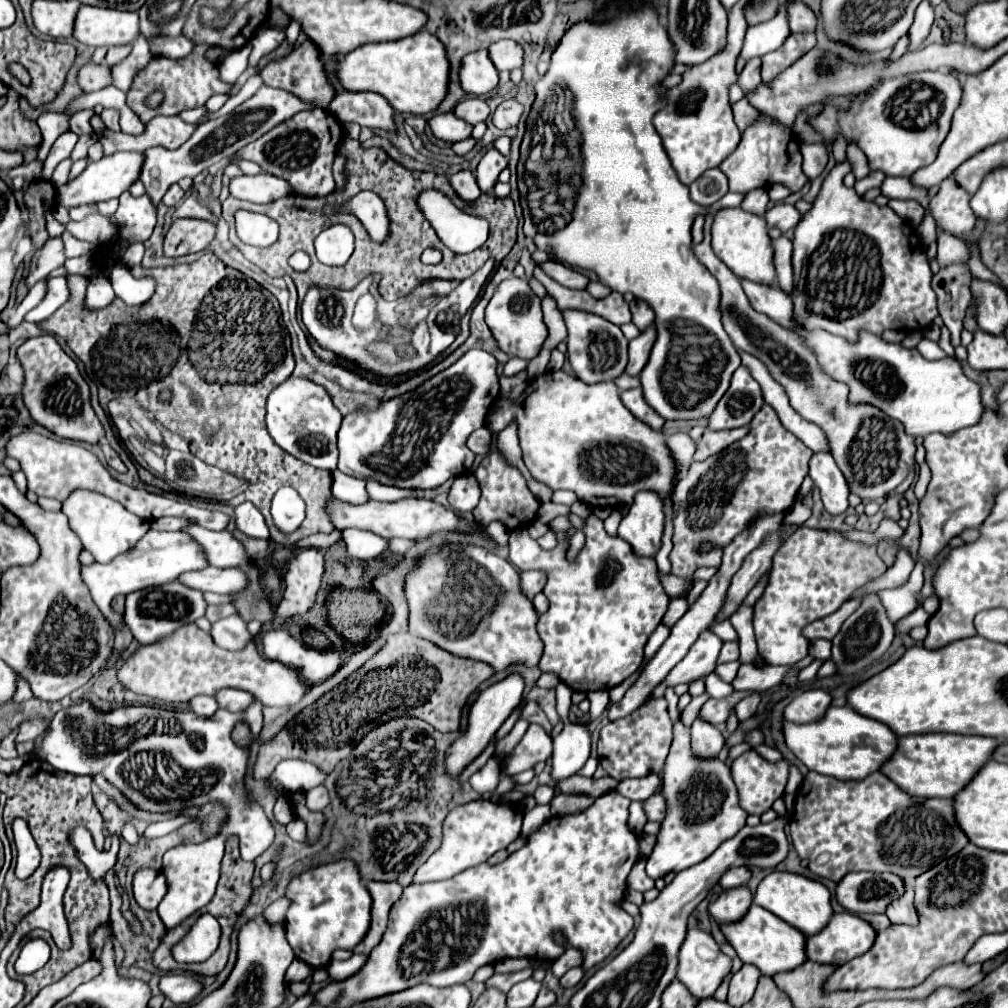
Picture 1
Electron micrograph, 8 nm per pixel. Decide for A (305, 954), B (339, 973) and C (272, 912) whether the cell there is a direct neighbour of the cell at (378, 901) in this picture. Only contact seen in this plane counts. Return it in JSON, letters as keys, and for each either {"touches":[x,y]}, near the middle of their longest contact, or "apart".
{"A":{"touches":[370,914]},"B":{"touches":[360,953]},"C":"apart"}

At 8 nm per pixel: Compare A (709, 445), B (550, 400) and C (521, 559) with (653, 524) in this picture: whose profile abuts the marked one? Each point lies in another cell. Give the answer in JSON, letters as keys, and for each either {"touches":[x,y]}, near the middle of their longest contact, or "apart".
{"A":"apart","B":{"touches":[648,490]},"C":{"touches":[632,549]}}

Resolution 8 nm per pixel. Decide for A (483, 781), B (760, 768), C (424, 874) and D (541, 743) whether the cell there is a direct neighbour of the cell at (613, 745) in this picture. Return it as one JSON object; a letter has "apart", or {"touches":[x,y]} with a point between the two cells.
{"A":"apart","B":"apart","C":"apart","D":"apart"}

